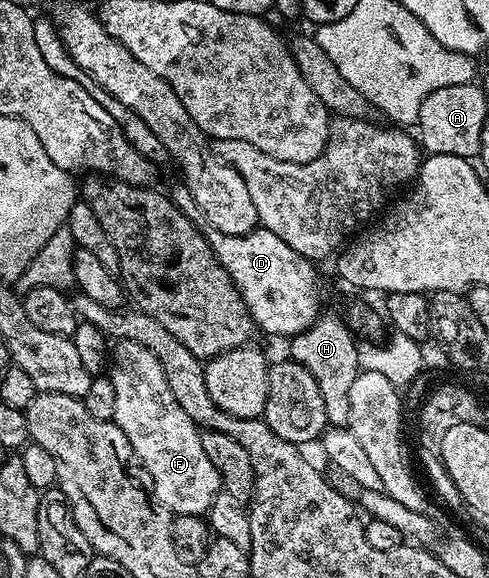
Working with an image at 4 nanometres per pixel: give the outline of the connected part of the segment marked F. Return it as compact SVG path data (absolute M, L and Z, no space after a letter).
M119 339L110 350L110 377L114 384L115 407L112 421L122 432L126 432L126 440L130 440L130 448L134 448L136 461L143 466L146 473L152 477L151 493L157 502L166 509L177 514L207 515L212 507L212 501L221 493L220 477L214 464L202 452L200 427L182 412L182 404L174 400L174 394L166 384L166 372L162 372L162 364L150 348L138 344L134 340Z

